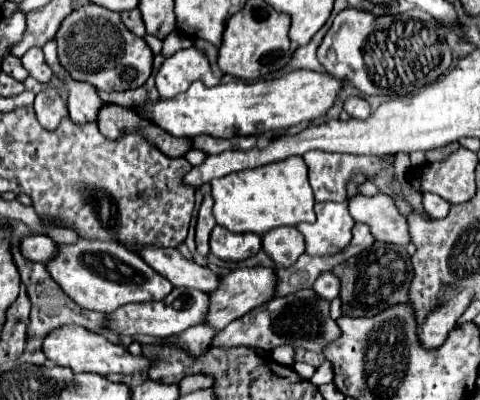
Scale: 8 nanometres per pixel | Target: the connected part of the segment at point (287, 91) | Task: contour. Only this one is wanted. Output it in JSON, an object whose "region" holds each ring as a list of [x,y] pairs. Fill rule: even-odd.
{"region":[[[292,71],[278,79],[268,81],[232,81],[220,83],[216,87],[204,87],[196,81],[186,93],[172,99],[144,101],[142,105],[132,105],[140,117],[158,125],[174,137],[224,137],[232,139],[238,135],[262,135],[274,129],[288,129],[278,125],[298,125],[300,121],[316,121],[326,115],[326,111],[338,99],[344,81],[332,79],[330,75],[320,75],[316,71]]]}

